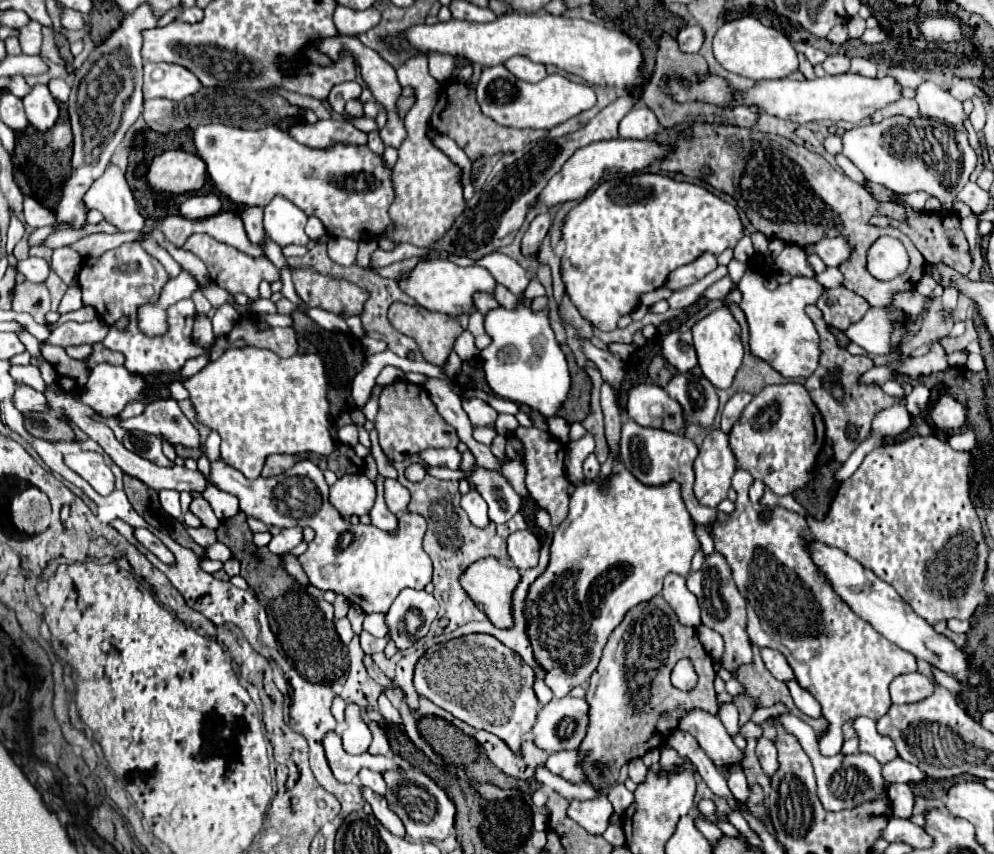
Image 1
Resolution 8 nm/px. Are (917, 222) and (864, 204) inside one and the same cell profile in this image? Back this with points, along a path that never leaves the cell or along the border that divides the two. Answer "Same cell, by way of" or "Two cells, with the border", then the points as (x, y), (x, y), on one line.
Two cells, with the border (905, 207), (907, 220), (904, 223), (883, 216), (873, 217), (869, 223), (875, 227), (898, 229), (908, 236), (919, 250)

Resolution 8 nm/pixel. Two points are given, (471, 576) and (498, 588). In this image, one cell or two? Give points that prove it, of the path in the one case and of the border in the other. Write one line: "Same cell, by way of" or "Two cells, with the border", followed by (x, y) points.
Same cell, by way of (485, 581)

